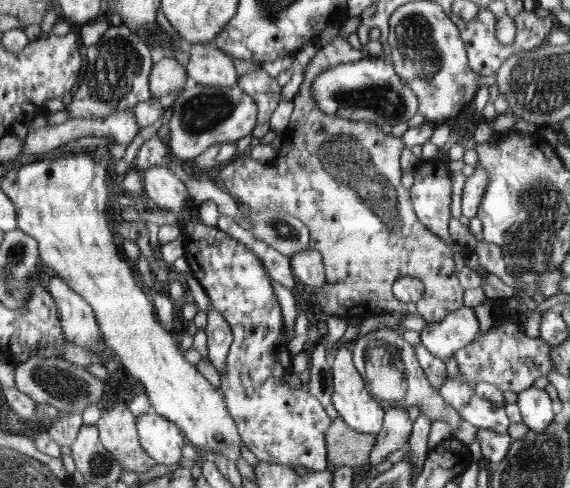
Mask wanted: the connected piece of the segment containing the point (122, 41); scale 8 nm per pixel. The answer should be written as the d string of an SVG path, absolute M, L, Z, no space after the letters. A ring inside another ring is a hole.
M125 24L110 26L106 34L84 49L87 52L87 74L83 77L79 88L73 92L73 98L65 111L69 111L71 119L100 118L107 114L132 108L138 102L152 97L149 77L152 66L156 61L155 54L146 42Z

